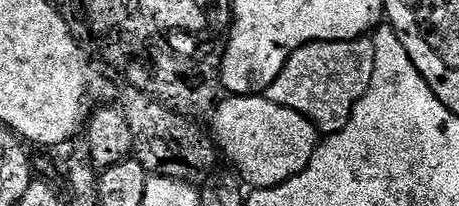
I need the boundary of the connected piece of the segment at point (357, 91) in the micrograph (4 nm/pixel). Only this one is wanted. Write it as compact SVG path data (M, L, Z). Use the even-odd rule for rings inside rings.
M372 36L350 41L313 41L299 47L287 59L267 95L279 107L291 107L316 127L318 134L328 135L347 127L353 109L363 99L375 71L375 47Z

